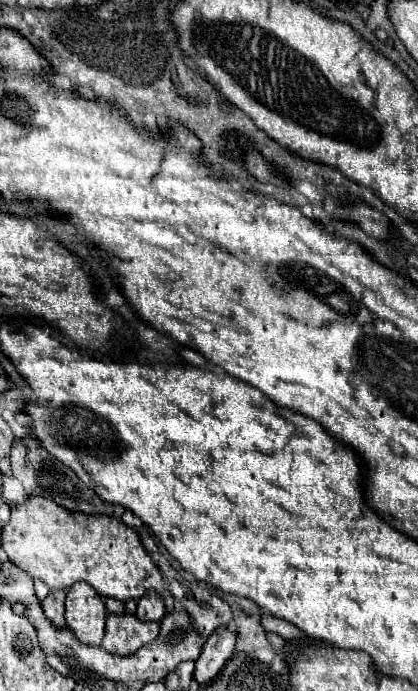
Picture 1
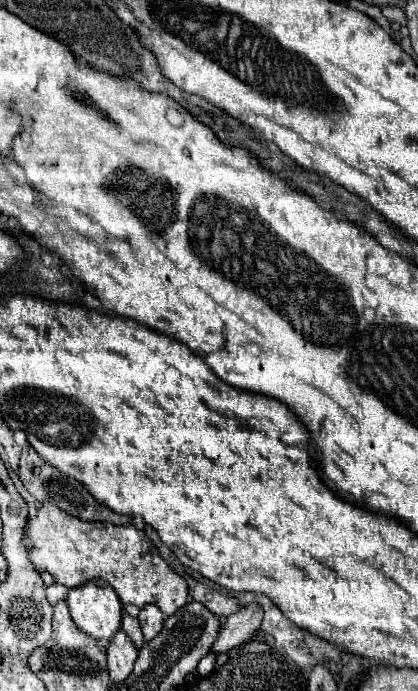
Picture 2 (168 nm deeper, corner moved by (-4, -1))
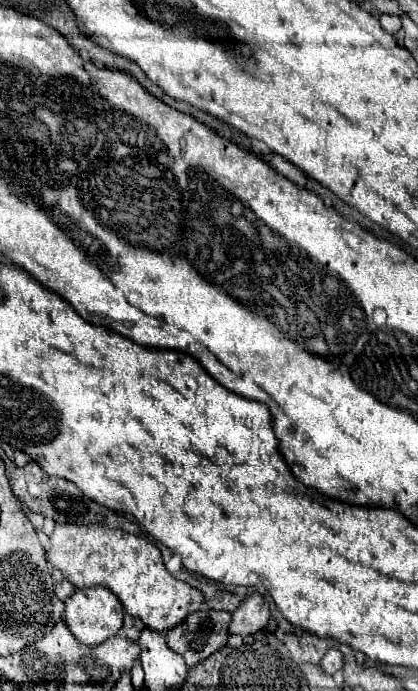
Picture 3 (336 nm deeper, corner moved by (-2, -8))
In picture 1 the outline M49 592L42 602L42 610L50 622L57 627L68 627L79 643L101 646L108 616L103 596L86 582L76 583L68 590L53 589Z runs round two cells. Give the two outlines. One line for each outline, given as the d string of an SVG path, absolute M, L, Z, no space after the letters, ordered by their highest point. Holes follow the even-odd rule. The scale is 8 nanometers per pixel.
M79 582L67 590L64 618L79 643L101 646L108 611L102 595L91 585Z
M53 589L49 592L46 599L42 602L42 610L53 625L56 625L57 627L65 627L66 622L64 613L67 590Z

